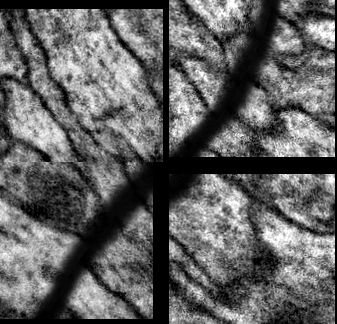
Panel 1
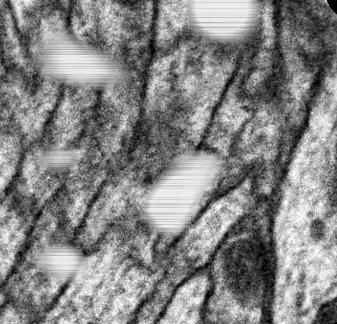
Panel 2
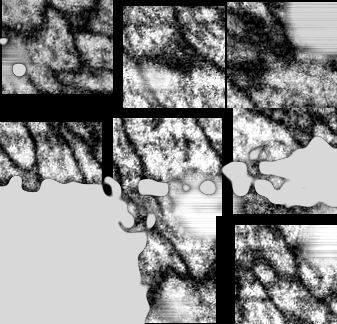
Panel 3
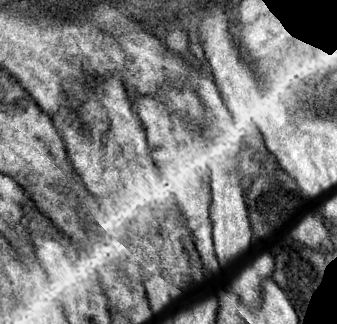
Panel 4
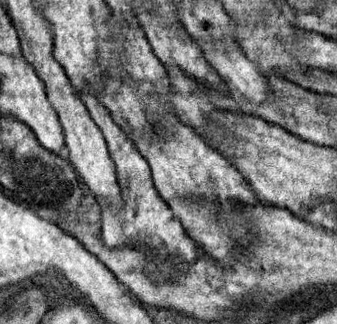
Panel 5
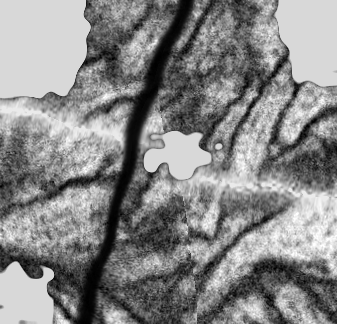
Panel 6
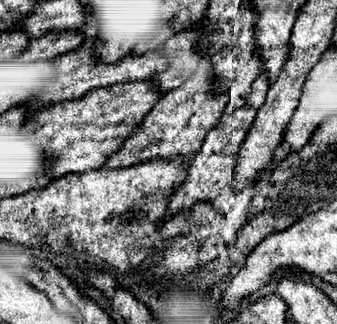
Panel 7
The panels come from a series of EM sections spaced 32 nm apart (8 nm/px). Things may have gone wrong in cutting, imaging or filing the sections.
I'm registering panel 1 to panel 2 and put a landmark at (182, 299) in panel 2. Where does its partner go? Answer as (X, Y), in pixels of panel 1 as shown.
(50, 130)

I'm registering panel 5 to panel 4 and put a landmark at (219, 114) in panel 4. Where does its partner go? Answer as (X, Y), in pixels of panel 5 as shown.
(128, 276)

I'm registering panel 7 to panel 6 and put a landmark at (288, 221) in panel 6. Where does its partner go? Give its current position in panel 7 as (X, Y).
(307, 230)

